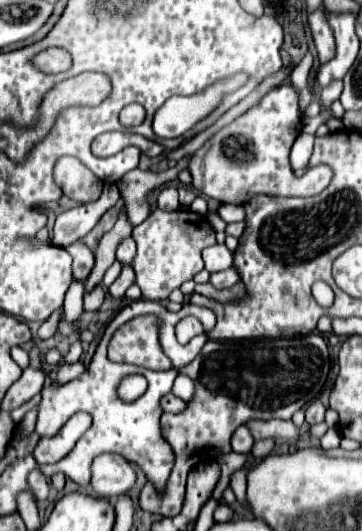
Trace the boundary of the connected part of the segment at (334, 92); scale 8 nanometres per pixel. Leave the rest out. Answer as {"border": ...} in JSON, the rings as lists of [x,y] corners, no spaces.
{"border":[[[341,82],[331,84],[329,88],[325,88],[325,92],[321,92],[321,102],[323,102],[323,106],[325,106],[327,112],[331,110],[331,104],[333,104],[335,100],[339,100],[341,92],[343,92],[343,84],[341,84]]]}

